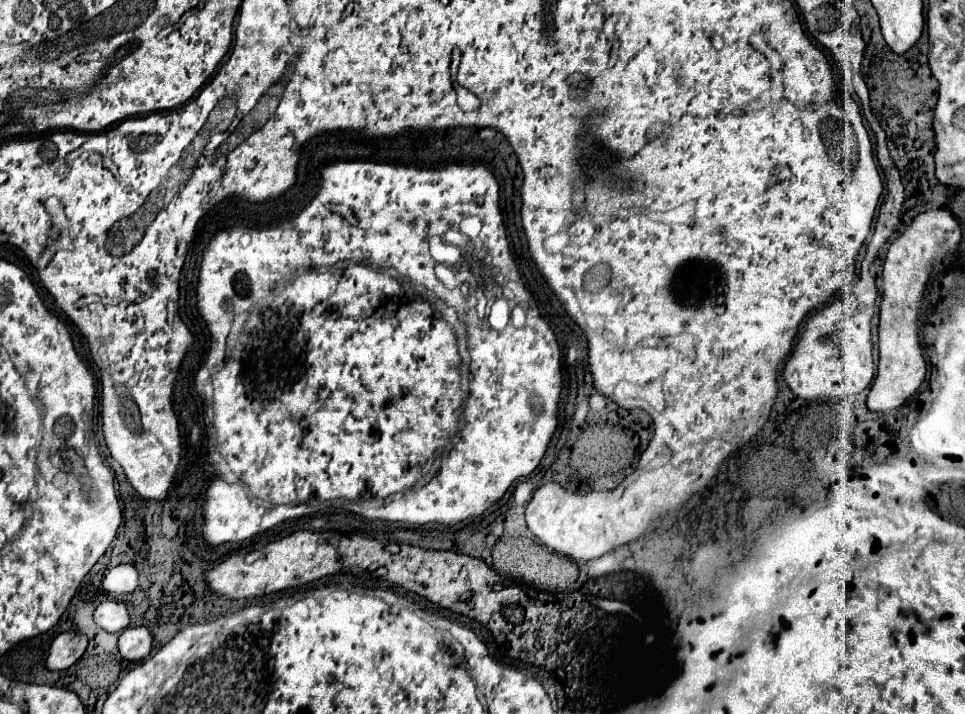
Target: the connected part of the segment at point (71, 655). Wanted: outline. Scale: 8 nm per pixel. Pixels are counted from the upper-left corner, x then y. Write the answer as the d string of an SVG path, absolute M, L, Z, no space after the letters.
M64 632L54 638L48 658L46 658L46 668L52 672L62 672L70 668L86 650L88 638L80 632Z

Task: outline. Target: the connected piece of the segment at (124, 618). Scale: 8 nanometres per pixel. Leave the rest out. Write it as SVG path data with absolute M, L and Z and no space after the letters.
M116 600L102 602L94 612L94 620L106 632L122 632L130 626L130 614L126 606Z

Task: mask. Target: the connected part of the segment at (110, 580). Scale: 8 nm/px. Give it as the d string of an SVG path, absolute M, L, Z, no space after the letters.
M120 564L104 576L102 588L112 596L130 594L138 588L138 570L132 564Z

